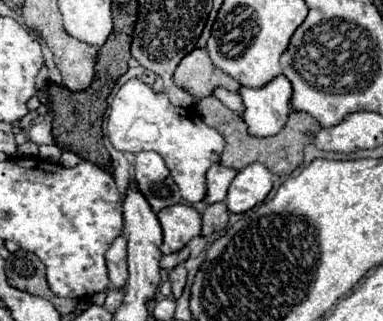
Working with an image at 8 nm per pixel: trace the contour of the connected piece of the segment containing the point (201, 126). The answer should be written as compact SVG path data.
M140 79L126 81L112 99L108 115L108 139L118 151L156 151L162 155L172 179L180 187L182 199L188 203L198 203L206 195L206 171L212 163L220 161L224 151L224 137L208 127L196 109L174 107L164 91L154 91L148 83Z

